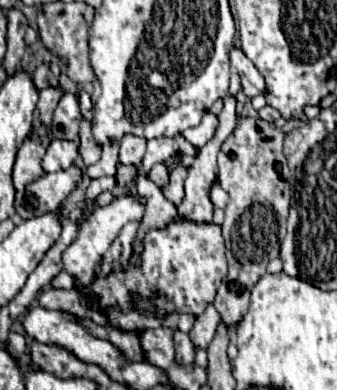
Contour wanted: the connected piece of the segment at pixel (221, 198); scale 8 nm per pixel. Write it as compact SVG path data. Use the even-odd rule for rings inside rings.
M215 183L213 187L211 187L211 201L213 201L213 205L215 207L225 207L227 205L227 201L229 201L229 195L227 195L227 191L223 191L221 187L219 187L219 183Z

